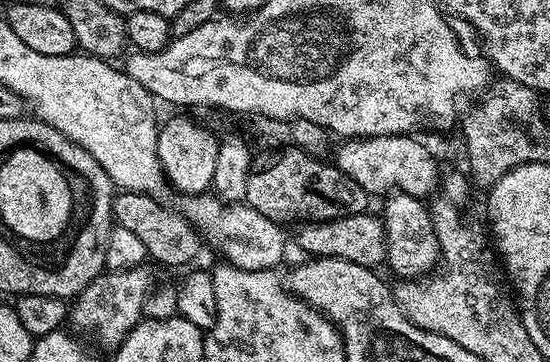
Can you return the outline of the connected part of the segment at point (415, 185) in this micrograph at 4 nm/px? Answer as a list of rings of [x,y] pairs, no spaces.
[[[393,134],[392,136],[376,136],[375,138],[348,138],[341,143],[336,165],[344,176],[356,180],[367,195],[389,195],[397,191],[399,194],[416,196],[426,200],[430,193],[439,189],[438,163],[435,156],[426,151],[422,142],[409,134]]]

